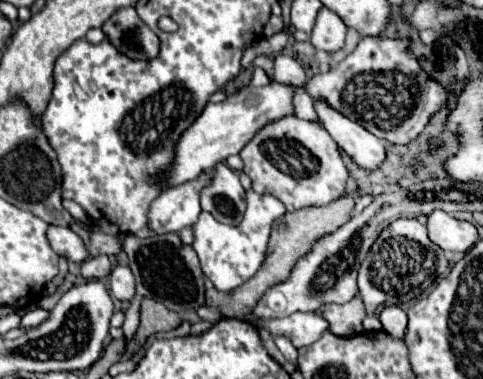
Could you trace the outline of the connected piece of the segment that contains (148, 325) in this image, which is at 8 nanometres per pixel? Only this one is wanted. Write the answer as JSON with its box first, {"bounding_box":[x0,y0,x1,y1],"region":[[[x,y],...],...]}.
{"bounding_box":[135,298,181,344],"region":[[[145,298],[143,304],[141,304],[141,324],[139,324],[139,330],[135,334],[135,340],[139,344],[145,344],[145,340],[157,332],[169,332],[173,328],[177,328],[181,324],[181,318],[167,310],[163,304],[151,300],[151,298]]]}

